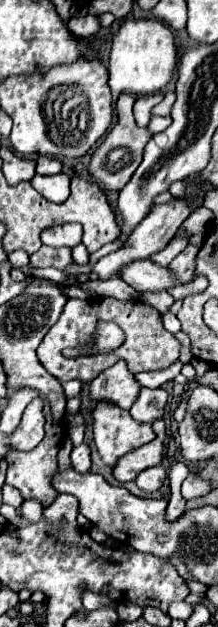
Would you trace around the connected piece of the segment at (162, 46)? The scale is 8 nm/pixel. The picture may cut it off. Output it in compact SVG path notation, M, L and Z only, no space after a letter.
M157 18L149 20L127 20L119 32L113 36L113 50L109 58L109 86L111 86L114 115L117 115L116 102L121 92L147 96L161 92L173 78L177 68L177 50L173 44L173 34Z

